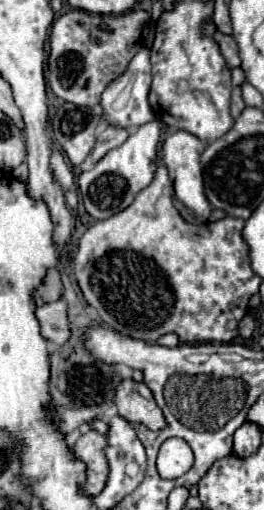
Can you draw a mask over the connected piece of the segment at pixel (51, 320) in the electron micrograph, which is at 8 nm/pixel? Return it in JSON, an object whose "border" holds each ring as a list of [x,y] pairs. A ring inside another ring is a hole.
{"border":[[[57,300],[57,302],[51,302],[51,304],[37,308],[35,316],[41,324],[41,334],[49,342],[55,342],[61,346],[71,338],[71,326],[69,326],[65,300]]]}

